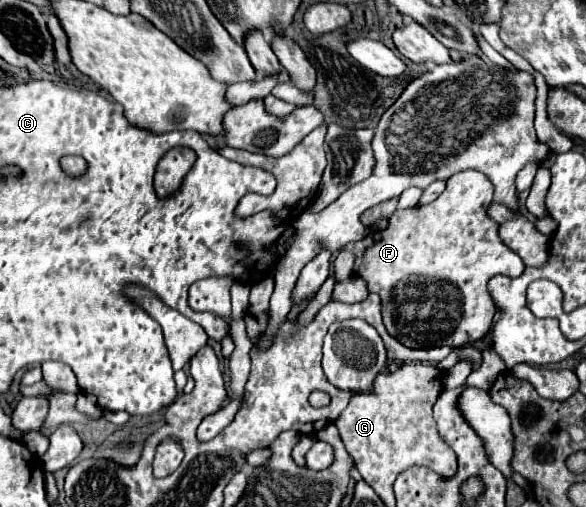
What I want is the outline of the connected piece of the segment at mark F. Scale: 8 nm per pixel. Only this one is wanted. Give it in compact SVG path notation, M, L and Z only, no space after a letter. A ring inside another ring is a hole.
M458 172L448 178L446 190L434 202L396 210L386 230L372 230L360 242L340 248L356 256L354 272L368 284L368 292L380 294L382 318L390 336L404 342L408 330L420 328L414 344L480 342L486 338L496 312L486 292L488 280L496 274L514 278L524 270L524 262L500 242L498 224L486 216L492 192L494 186L482 172ZM456 296L460 296L460 314L440 318L444 302L454 302Z

